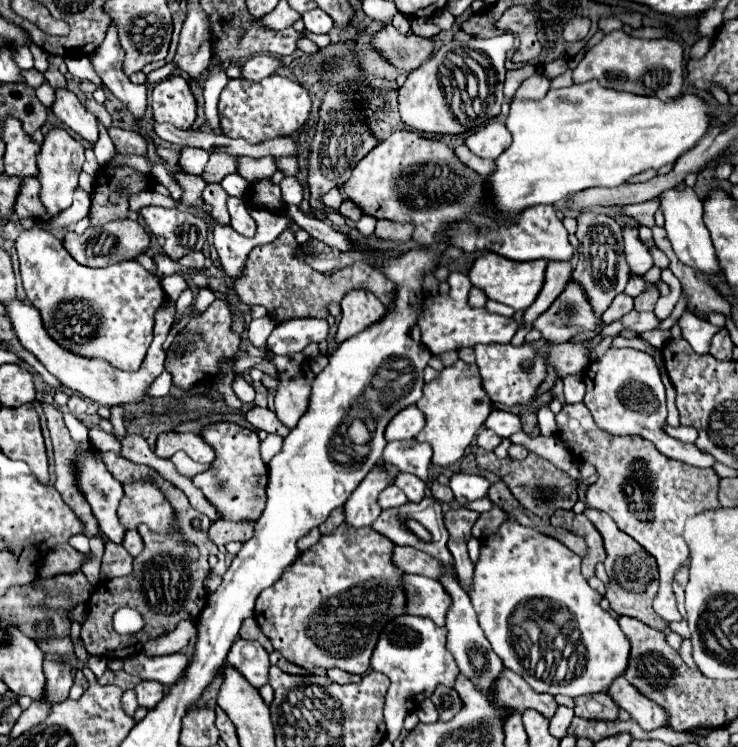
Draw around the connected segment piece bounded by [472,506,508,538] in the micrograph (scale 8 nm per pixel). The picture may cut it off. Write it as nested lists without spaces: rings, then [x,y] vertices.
[[[494,506],[490,512],[484,512],[484,514],[480,514],[480,518],[476,520],[476,524],[474,524],[474,536],[476,538],[486,538],[488,534],[492,534],[492,532],[496,532],[498,530],[498,526],[506,520],[508,516],[504,514],[504,510],[500,512],[500,508],[498,506]]]

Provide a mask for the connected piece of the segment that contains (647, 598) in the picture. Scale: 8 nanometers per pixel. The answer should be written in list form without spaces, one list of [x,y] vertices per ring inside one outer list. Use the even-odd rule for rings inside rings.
[[[586,508],[584,514],[592,524],[596,524],[596,528],[600,530],[600,534],[604,538],[604,548],[608,554],[604,566],[610,576],[610,584],[606,586],[606,598],[610,602],[610,608],[618,616],[622,616],[622,614],[632,616],[632,618],[664,632],[668,628],[668,622],[664,618],[660,618],[652,608],[652,600],[656,598],[656,592],[658,592],[656,560],[632,536],[624,534],[606,512],[596,512],[594,508]]]

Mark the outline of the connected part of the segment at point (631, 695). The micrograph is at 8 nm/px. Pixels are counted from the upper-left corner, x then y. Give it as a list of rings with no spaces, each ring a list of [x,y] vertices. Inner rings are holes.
[[[618,676],[610,684],[608,696],[620,708],[624,708],[644,730],[654,730],[654,728],[666,726],[666,720],[668,720],[666,710],[660,708],[658,704],[654,704],[652,700],[648,700],[646,696],[642,696],[624,676]]]

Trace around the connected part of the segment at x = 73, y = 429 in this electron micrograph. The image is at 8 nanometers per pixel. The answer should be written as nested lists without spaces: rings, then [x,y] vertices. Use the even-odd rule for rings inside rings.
[[[66,412],[64,414],[64,422],[66,422],[66,426],[68,426],[70,436],[72,436],[74,442],[90,442],[90,436],[88,436],[90,428],[84,426],[76,416],[72,416],[70,412]]]

